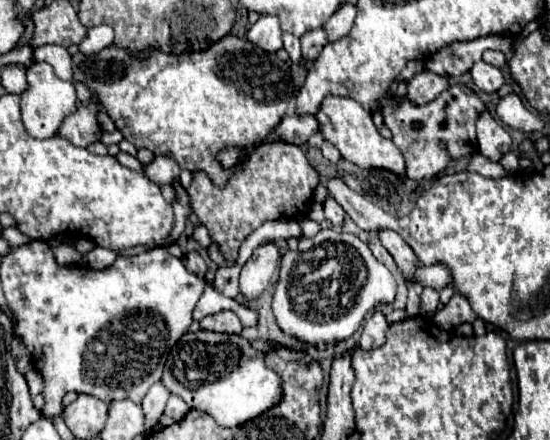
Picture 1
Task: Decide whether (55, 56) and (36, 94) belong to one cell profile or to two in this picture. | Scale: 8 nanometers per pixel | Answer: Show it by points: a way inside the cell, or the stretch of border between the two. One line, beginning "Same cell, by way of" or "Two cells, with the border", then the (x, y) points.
Two cells, with the border (32, 64), (45, 62), (53, 67), (53, 71), (59, 79), (73, 82)

